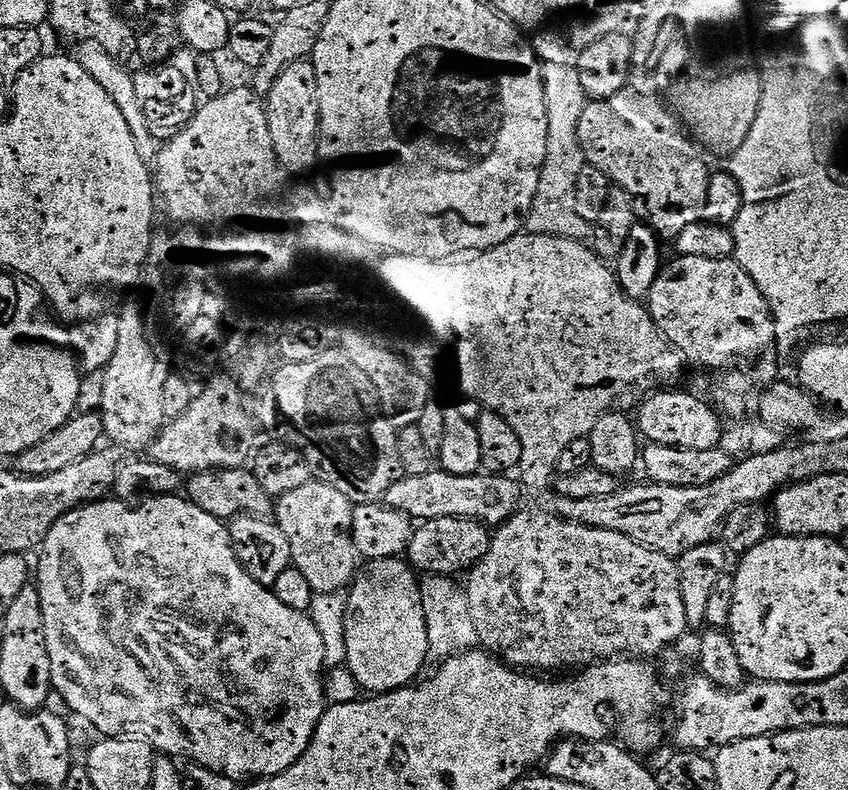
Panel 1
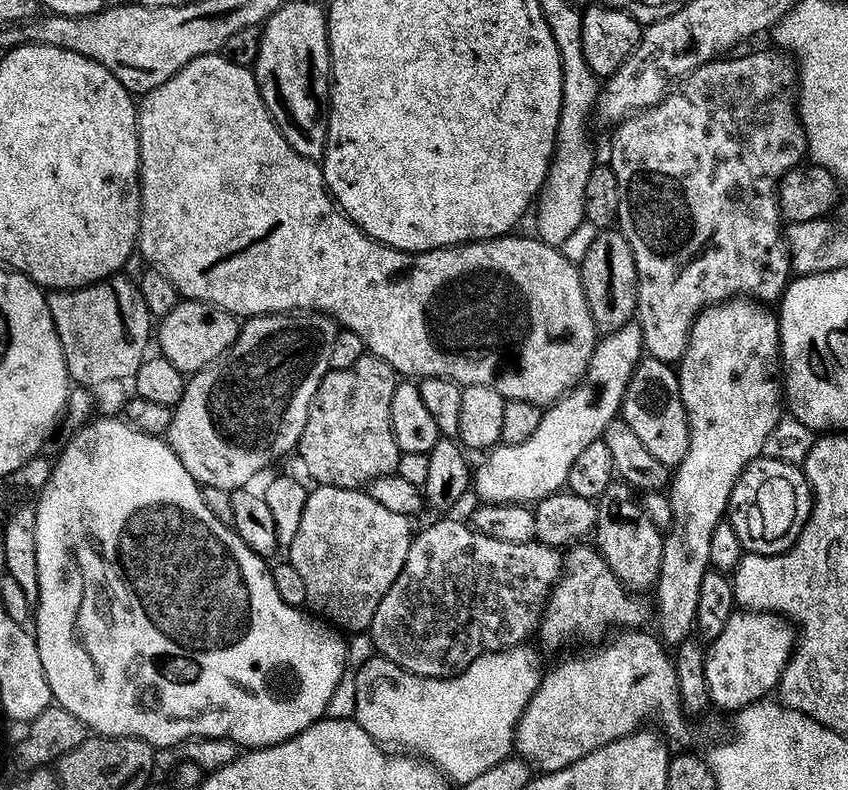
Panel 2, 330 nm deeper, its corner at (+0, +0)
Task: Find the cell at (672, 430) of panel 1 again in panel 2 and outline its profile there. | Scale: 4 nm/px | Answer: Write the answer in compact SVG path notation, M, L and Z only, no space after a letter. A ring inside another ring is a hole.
M651 358L640 361L624 399L622 419L638 434L646 450L667 468L675 469L686 458L690 450L692 428L688 425L688 411L682 402L680 378L673 365Z

